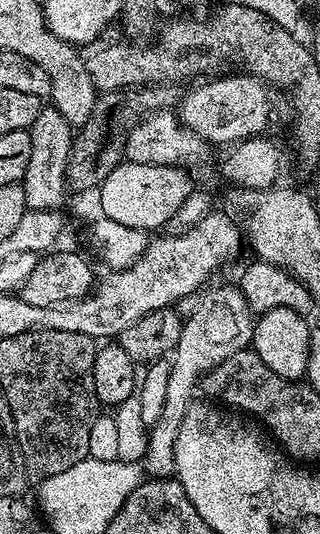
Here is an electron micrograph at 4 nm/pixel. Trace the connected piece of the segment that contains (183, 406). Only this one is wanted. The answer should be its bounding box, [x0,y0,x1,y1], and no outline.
[142,286,254,479]

